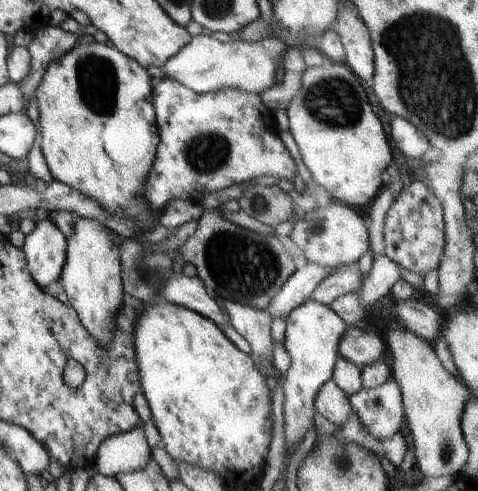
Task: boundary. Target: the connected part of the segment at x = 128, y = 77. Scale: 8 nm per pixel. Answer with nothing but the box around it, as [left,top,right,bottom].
[37,41,160,231]

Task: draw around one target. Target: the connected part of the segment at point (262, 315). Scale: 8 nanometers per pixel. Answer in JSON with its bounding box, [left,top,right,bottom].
[224,300,275,366]

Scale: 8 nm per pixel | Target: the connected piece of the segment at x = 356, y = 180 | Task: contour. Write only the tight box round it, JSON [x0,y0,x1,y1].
[287,62,392,207]

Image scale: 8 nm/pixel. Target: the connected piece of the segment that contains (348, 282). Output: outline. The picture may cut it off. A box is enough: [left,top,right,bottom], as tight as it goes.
[311,264,363,306]

